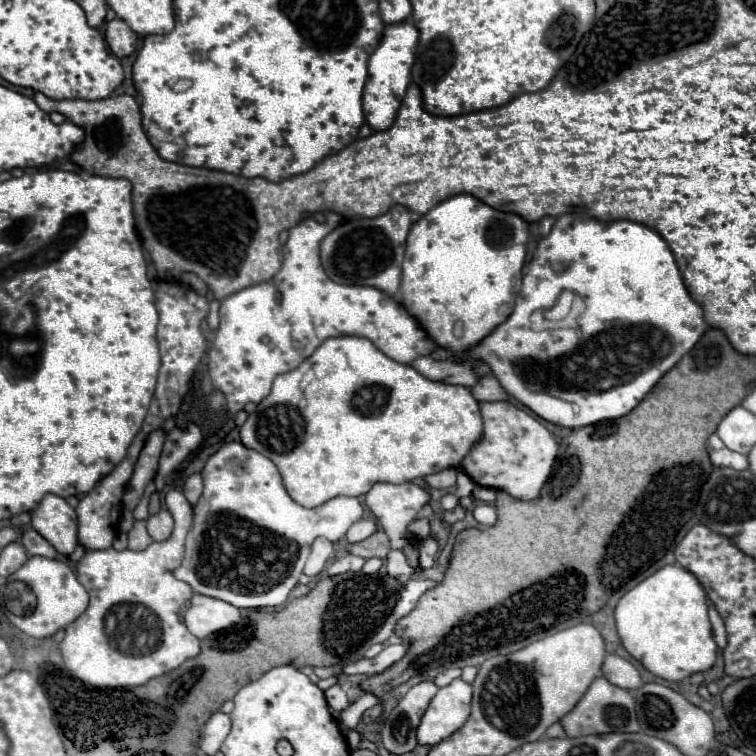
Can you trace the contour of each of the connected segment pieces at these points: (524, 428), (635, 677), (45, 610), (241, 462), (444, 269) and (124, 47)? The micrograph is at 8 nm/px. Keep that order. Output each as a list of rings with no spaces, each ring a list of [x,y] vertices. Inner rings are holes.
[[[480,402],[484,438],[464,458],[464,472],[480,486],[504,490],[516,500],[534,500],[552,472],[558,444],[554,436],[526,410],[512,402]]]
[[[606,656],[604,664],[602,664],[602,676],[614,684],[614,686],[622,686],[626,690],[634,690],[634,688],[640,688],[642,686],[642,680],[640,680],[640,672],[624,658],[620,656]]]
[[[28,558],[28,562],[18,568],[10,580],[20,580],[20,582],[26,582],[32,592],[36,594],[36,608],[32,614],[28,616],[16,616],[12,612],[6,612],[6,618],[16,626],[20,628],[24,634],[32,636],[32,638],[48,638],[48,636],[54,636],[60,628],[66,628],[70,622],[74,622],[76,618],[80,618],[84,614],[84,610],[88,608],[88,594],[84,590],[84,586],[76,580],[72,568],[68,566],[66,560],[62,558]]]
[[[242,442],[224,444],[216,454],[212,454],[202,470],[202,480],[204,492],[194,506],[194,522],[186,538],[186,556],[174,576],[188,582],[194,592],[230,602],[238,608],[258,610],[286,604],[292,588],[300,580],[314,538],[326,536],[332,542],[342,540],[348,528],[358,522],[364,512],[358,498],[346,496],[332,498],[318,508],[304,508],[296,504],[288,496],[276,466],[266,456],[246,448]]]
[[[470,194],[440,202],[408,234],[400,304],[440,348],[454,354],[476,348],[512,314],[522,284],[528,228],[520,216],[494,210]]]
[[[114,18],[112,22],[106,24],[106,44],[118,58],[130,56],[136,50],[136,42],[138,42],[136,32],[132,32],[124,20]]]

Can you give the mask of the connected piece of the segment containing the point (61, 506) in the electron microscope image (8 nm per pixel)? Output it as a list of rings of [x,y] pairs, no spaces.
[[[46,494],[40,506],[32,512],[30,526],[40,536],[44,536],[62,556],[74,552],[74,548],[78,546],[76,512],[64,498]]]

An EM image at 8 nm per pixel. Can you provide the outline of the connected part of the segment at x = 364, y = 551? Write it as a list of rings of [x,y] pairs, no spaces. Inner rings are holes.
[[[380,530],[380,532],[374,532],[372,536],[368,536],[366,540],[358,542],[358,544],[352,544],[352,554],[364,556],[364,558],[370,558],[372,554],[388,554],[386,534]]]

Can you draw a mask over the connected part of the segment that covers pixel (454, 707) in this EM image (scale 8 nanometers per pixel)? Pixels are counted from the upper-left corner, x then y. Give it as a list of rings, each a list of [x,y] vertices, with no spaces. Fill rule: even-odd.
[[[456,678],[450,686],[440,688],[426,708],[416,730],[418,744],[436,746],[454,734],[454,730],[458,730],[470,716],[470,700],[472,686],[462,678]]]

